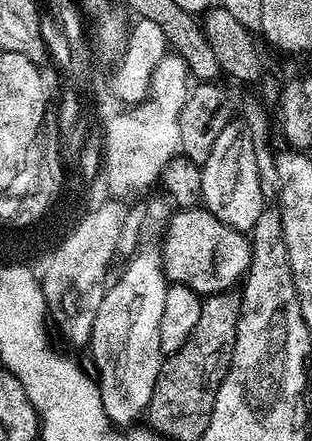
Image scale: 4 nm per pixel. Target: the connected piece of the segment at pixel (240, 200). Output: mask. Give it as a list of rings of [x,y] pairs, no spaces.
[[[235,118],[216,138],[216,146],[212,146],[212,154],[208,154],[208,162],[202,169],[202,201],[207,212],[220,222],[232,226],[236,230],[249,233],[256,218],[260,218],[260,210],[264,203],[261,198],[260,176],[257,174],[256,150],[253,149],[252,134],[249,126],[241,119]]]

